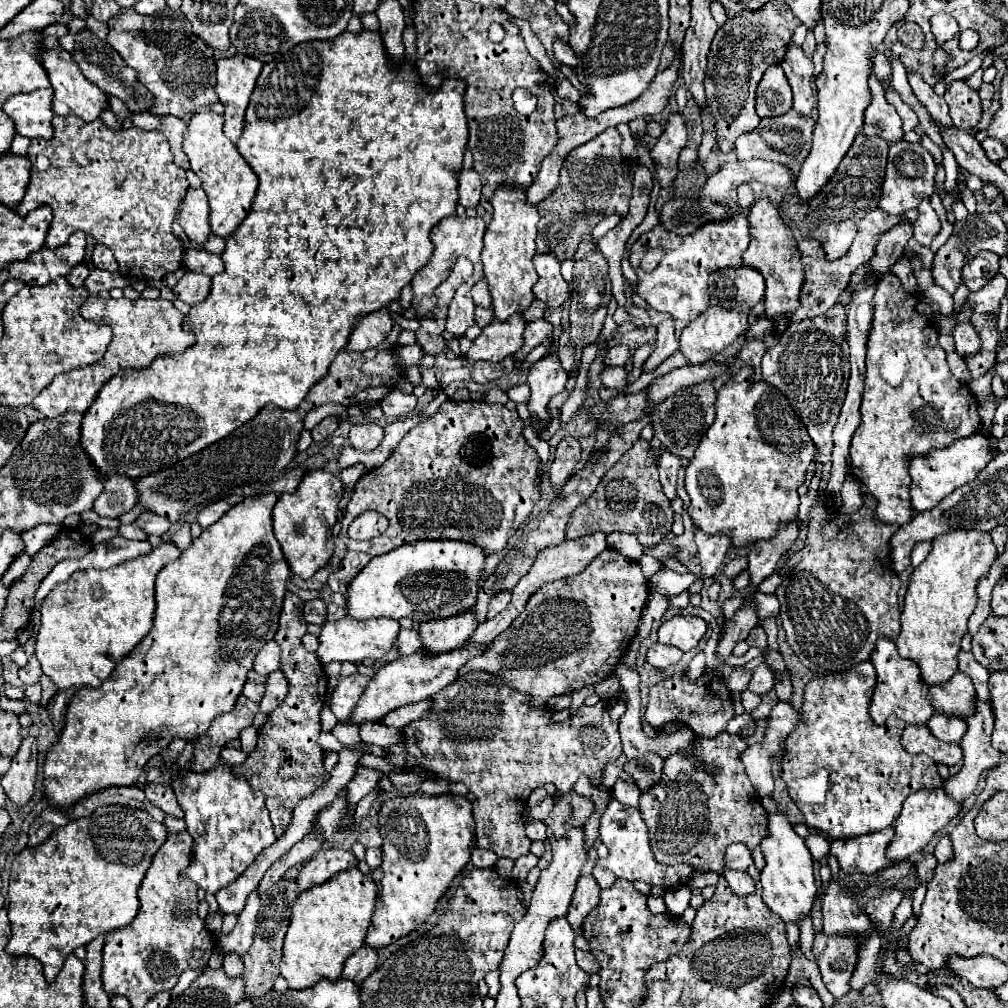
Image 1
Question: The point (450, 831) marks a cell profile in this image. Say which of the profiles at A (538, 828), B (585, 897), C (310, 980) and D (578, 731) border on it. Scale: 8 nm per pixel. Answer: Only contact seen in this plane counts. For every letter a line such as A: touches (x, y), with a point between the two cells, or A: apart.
A: apart
B: apart
C: touches (374, 907)
D: touches (474, 824)

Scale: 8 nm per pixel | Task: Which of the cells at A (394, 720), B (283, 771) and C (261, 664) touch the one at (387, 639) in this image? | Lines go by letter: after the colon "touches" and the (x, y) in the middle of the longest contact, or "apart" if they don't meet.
A: apart
B: touches (318, 659)
C: apart

